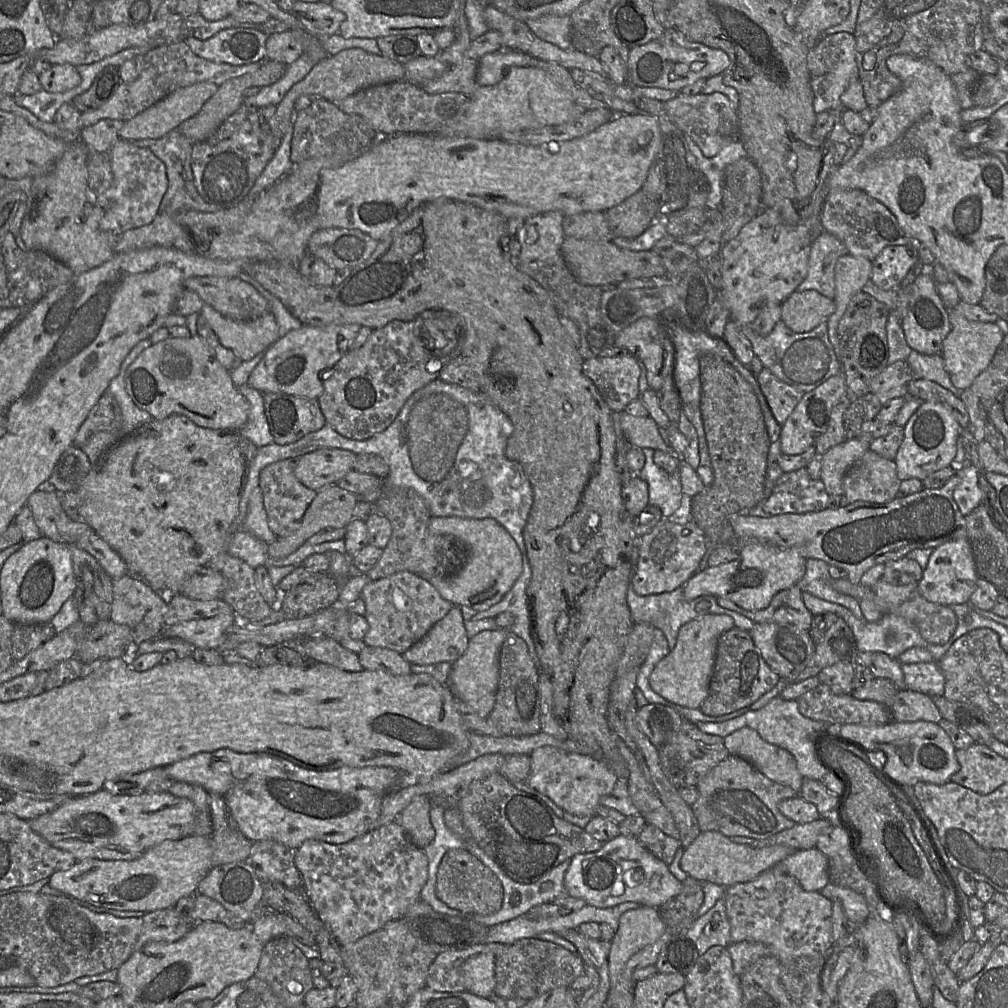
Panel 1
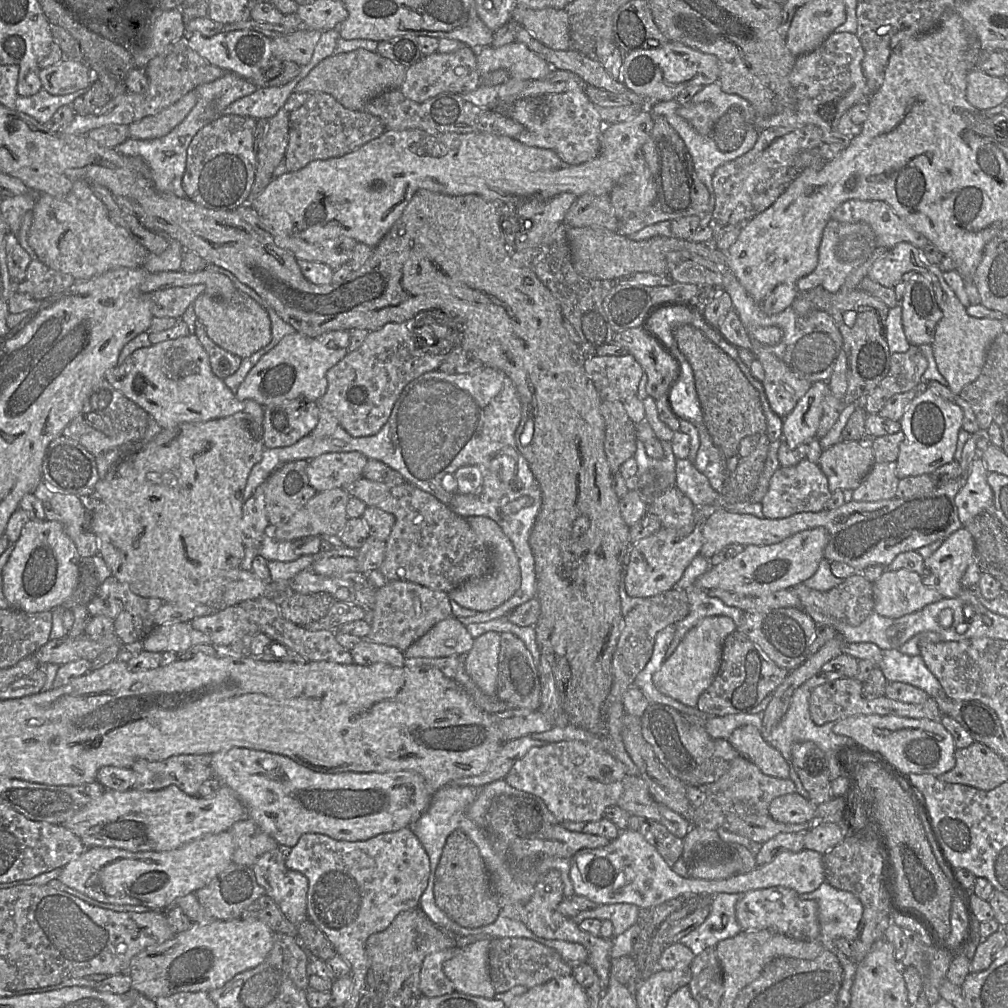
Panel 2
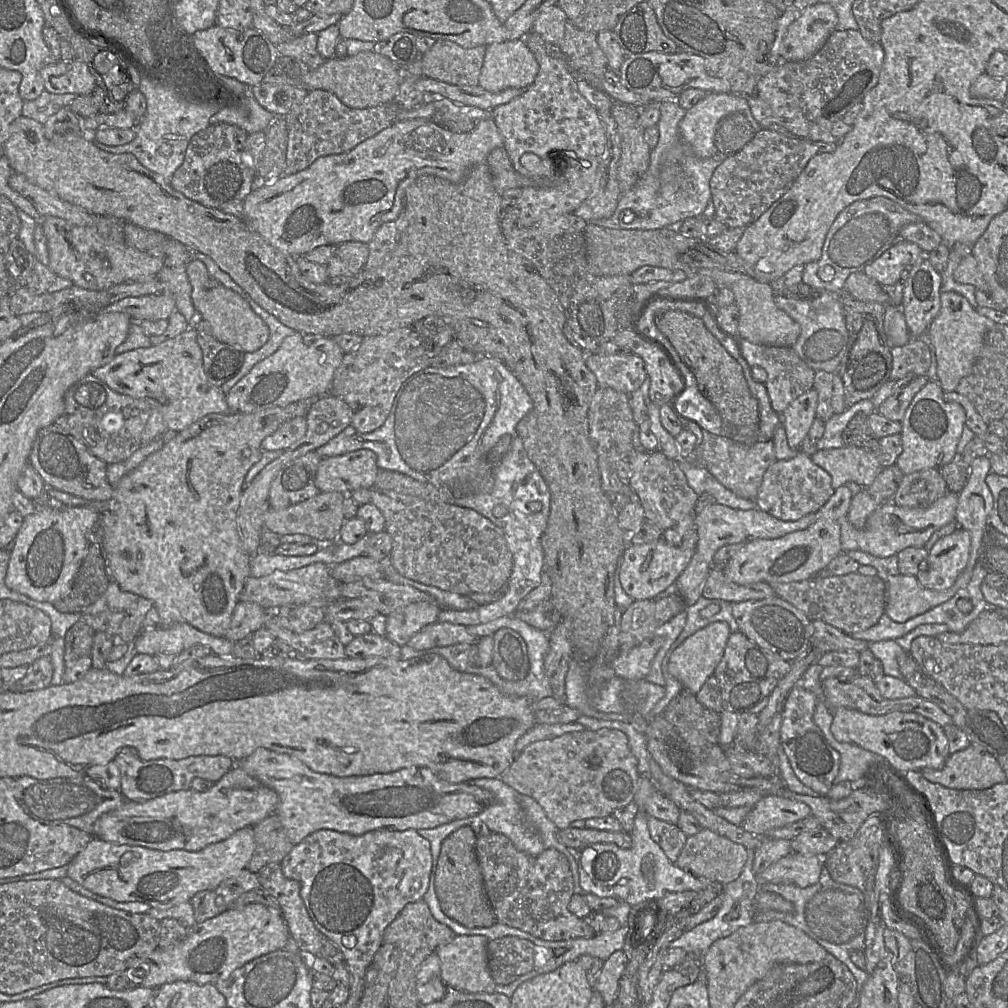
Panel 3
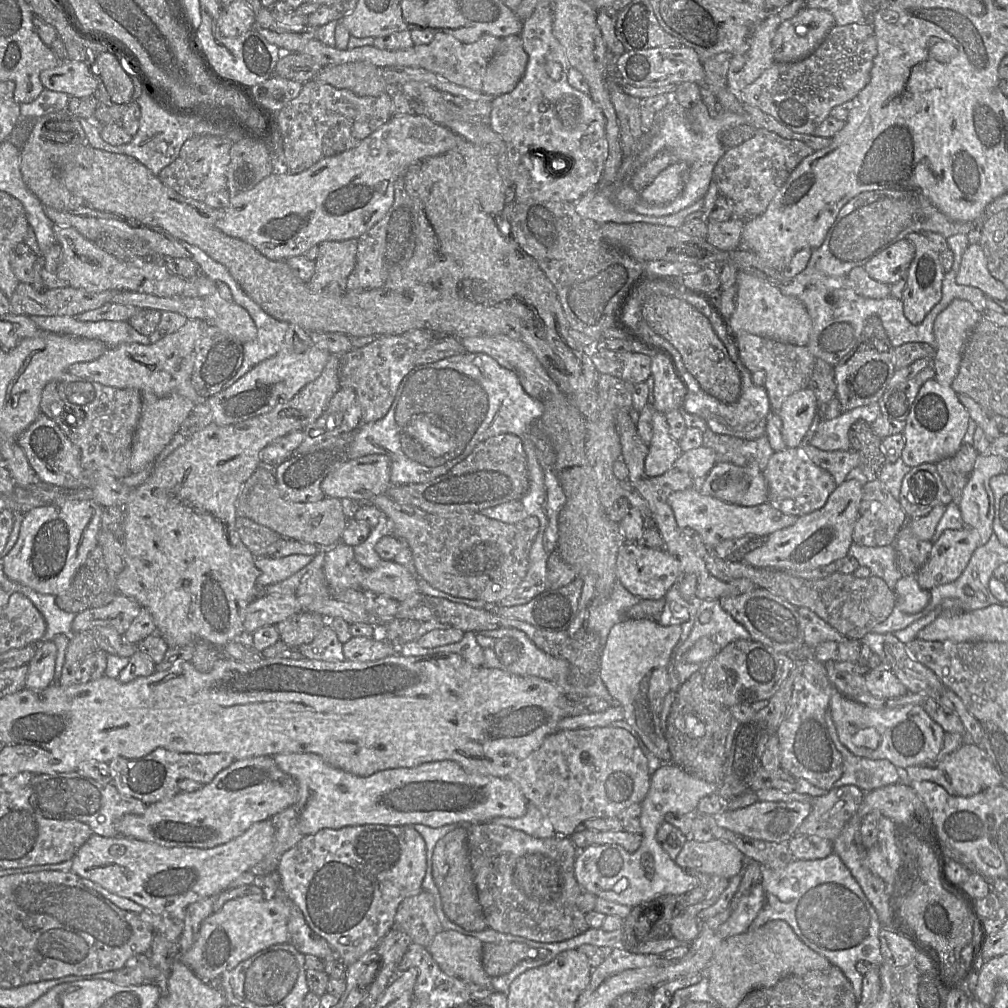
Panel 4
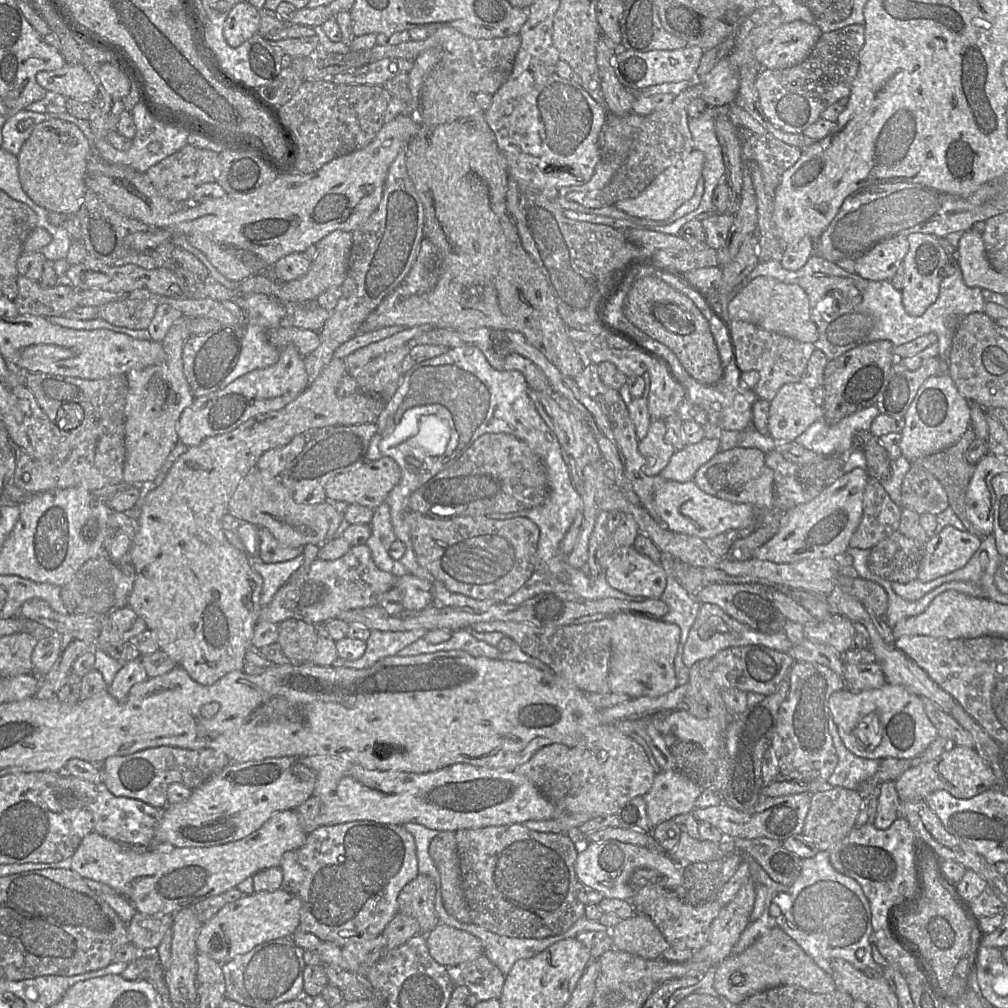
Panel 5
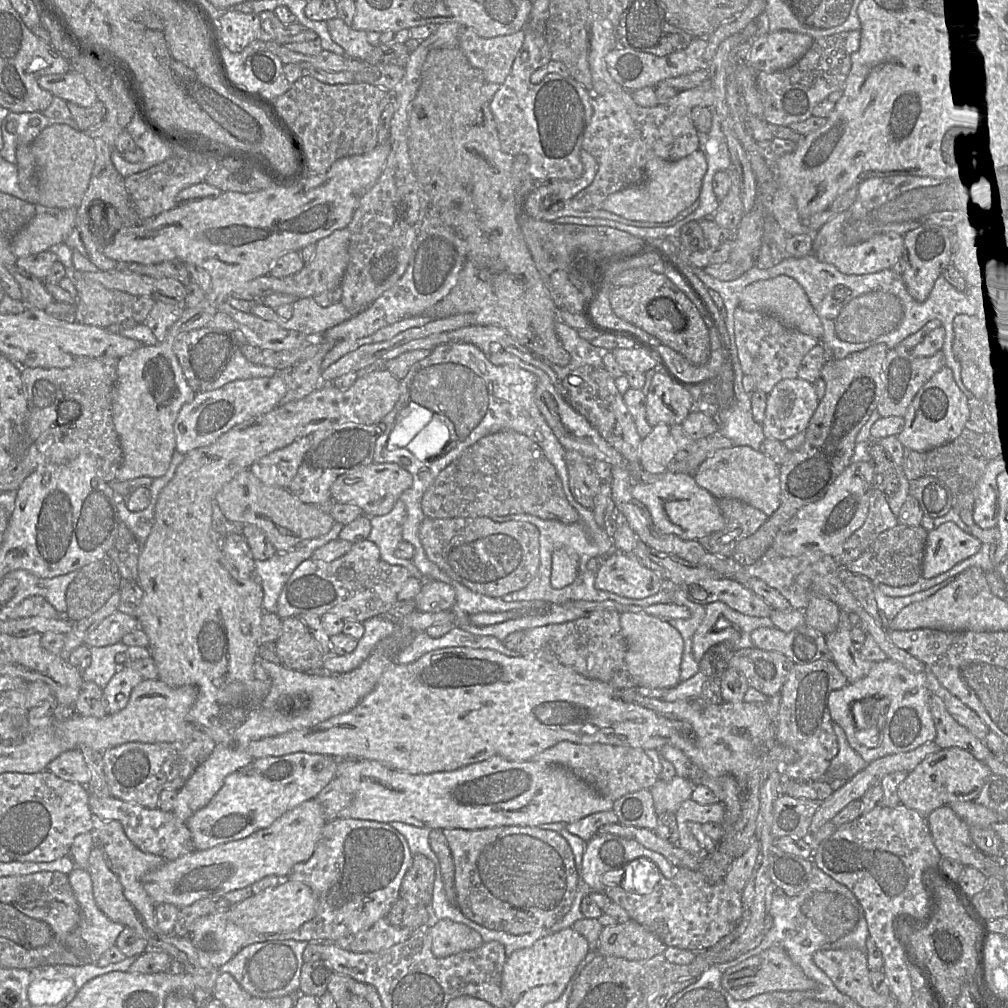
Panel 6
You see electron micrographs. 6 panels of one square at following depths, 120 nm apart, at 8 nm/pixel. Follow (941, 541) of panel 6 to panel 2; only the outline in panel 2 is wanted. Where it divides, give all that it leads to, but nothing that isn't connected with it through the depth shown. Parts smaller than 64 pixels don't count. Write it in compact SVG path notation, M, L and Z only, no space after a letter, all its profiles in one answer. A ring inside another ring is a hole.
M962 527L925 559L922 582L937 590L943 598L955 598L963 591L961 579L973 560L974 539Z

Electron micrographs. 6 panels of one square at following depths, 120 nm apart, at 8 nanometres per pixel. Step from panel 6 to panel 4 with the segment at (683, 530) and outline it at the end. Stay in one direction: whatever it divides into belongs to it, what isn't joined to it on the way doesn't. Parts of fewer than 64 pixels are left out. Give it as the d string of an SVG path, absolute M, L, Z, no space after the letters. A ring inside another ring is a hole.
M697 486L673 492L667 500L673 510L677 524L696 531L708 549L724 540L745 535L768 537L771 533L793 525L797 518L772 507L768 502L756 506L739 506L716 497L700 493Z

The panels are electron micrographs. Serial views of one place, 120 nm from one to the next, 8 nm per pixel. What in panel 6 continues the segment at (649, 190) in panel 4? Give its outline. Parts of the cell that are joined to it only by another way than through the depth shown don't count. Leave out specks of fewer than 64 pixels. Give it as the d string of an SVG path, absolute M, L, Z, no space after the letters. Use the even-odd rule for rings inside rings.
M700 149L677 161L654 157L647 162L645 177L640 183L612 193L602 208L629 220L670 221L699 199L707 168L706 156Z

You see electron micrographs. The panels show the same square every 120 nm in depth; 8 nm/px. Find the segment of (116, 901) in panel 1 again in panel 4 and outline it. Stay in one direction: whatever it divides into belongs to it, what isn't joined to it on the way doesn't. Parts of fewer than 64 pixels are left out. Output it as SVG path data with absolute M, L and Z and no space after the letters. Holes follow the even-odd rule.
M270 819L254 823L241 836L213 848L165 847L124 836L103 837L92 834L72 858L71 871L81 879L88 879L118 896L128 898L154 914L171 912L203 898L228 889L230 883L242 873L261 862L272 848L275 828Z

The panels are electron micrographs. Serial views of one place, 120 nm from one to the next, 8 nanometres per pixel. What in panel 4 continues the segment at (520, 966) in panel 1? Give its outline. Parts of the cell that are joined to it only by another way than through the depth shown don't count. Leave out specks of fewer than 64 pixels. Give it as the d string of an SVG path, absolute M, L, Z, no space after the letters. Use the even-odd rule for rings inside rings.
M520 942L485 943L482 951L483 968L491 978L508 974L528 957L529 949Z

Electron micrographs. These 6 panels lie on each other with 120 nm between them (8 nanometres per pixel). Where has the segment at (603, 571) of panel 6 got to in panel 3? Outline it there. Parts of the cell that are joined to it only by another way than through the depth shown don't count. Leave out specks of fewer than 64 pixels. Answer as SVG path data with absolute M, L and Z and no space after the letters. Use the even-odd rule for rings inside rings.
M662 537L648 543L626 546L620 560L619 579L623 590L634 600L652 599L675 582L688 566L696 548L674 546Z

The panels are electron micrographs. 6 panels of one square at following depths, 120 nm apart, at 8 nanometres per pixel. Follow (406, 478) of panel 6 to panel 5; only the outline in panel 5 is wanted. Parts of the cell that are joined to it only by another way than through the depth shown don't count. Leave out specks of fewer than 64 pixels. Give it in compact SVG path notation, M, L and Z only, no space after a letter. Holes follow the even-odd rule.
M390 457L365 461L360 466L336 475L325 486L327 500L335 504L359 504L375 509L386 501L392 489L401 479L401 469Z

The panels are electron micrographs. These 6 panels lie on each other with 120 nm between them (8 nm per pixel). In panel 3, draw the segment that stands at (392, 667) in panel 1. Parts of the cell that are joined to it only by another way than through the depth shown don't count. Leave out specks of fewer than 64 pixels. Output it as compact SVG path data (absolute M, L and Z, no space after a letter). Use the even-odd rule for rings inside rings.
M367 633L355 636L345 646L348 658L364 659L368 657L401 658L401 646L390 641L386 636L379 636L376 633Z

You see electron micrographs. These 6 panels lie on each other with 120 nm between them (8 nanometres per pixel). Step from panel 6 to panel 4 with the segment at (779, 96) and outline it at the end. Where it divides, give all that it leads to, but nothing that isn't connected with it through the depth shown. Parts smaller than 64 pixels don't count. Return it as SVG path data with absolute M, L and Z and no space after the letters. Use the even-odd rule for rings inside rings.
M872 25L834 26L810 56L793 63L775 62L738 95L743 104L759 108L790 130L811 135L832 108L855 99L869 83L876 55Z

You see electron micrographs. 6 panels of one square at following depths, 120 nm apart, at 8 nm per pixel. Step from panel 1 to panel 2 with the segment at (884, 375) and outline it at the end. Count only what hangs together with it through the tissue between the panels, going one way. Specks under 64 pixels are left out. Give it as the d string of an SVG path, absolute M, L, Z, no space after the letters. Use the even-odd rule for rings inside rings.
M911 345L904 353L893 353L890 369L879 386L892 395L919 389L928 361L918 346Z

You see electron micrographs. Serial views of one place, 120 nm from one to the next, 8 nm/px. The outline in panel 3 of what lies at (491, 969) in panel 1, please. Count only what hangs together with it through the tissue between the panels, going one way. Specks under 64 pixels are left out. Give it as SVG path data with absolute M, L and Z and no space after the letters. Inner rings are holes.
M456 935L452 941L440 946L436 954L440 960L441 978L451 991L466 993L494 993L494 982L487 962L488 939L481 935Z

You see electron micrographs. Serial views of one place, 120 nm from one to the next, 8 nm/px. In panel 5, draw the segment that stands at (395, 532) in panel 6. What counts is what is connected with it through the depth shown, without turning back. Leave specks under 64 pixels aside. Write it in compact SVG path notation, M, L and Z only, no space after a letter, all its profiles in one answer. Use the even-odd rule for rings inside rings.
M386 501L374 509L370 526L371 535L365 544L369 547L376 566L395 577L408 574L408 569L389 555L390 546L397 538L392 526L390 507Z

